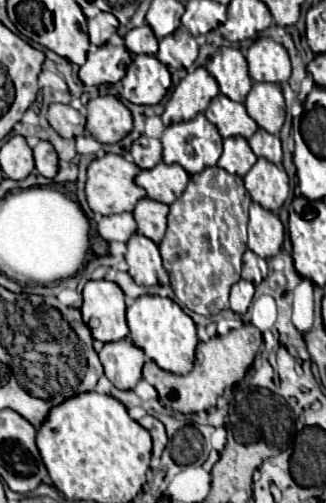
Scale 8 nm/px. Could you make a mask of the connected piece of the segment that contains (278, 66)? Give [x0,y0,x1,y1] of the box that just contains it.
[248,37,290,83]

